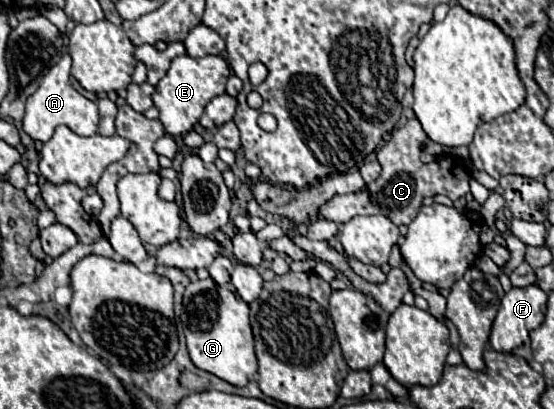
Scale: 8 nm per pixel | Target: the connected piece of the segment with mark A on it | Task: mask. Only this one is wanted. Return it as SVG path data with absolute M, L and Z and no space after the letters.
M62 56L62 60L44 76L38 90L26 102L26 116L22 120L24 132L32 140L46 142L54 134L54 128L64 124L78 136L94 136L98 132L98 106L96 102L88 100L80 92L76 92L70 84L70 56Z

